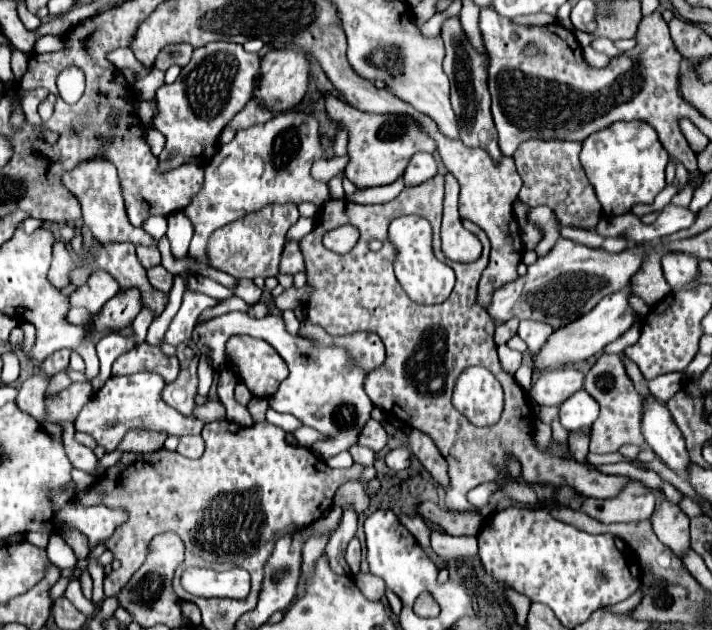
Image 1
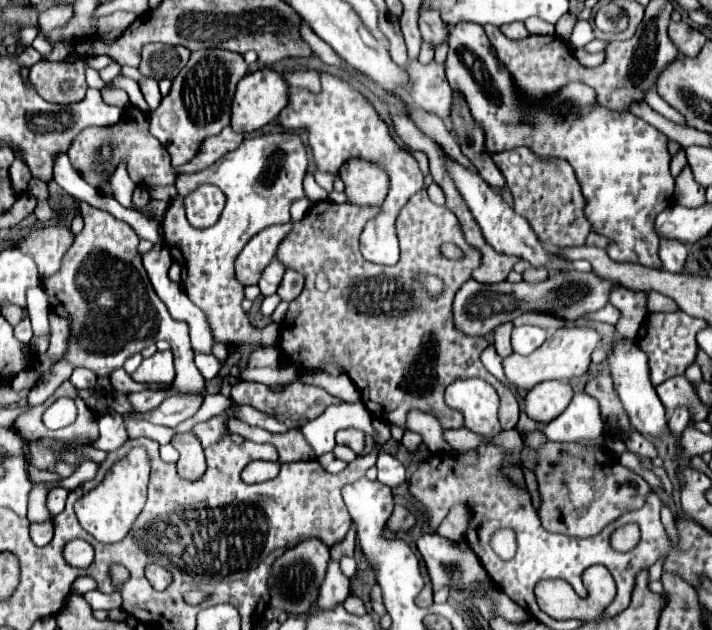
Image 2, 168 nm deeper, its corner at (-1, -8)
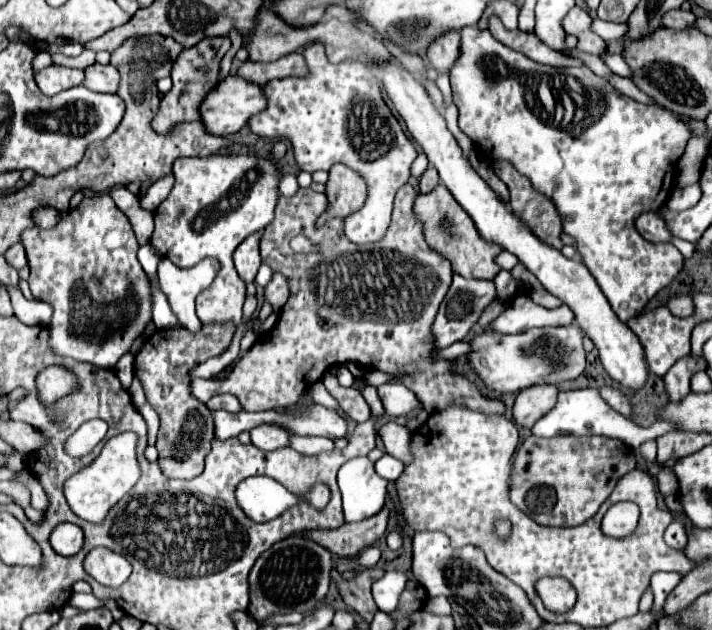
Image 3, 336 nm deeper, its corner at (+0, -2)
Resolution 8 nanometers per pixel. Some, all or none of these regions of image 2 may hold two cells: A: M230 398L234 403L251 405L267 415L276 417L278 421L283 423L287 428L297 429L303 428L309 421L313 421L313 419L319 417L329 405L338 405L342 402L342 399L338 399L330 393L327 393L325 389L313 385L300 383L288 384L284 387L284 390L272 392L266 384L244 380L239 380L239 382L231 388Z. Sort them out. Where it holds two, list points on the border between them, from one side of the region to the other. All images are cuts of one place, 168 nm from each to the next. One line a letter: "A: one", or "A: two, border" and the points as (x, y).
A: one

